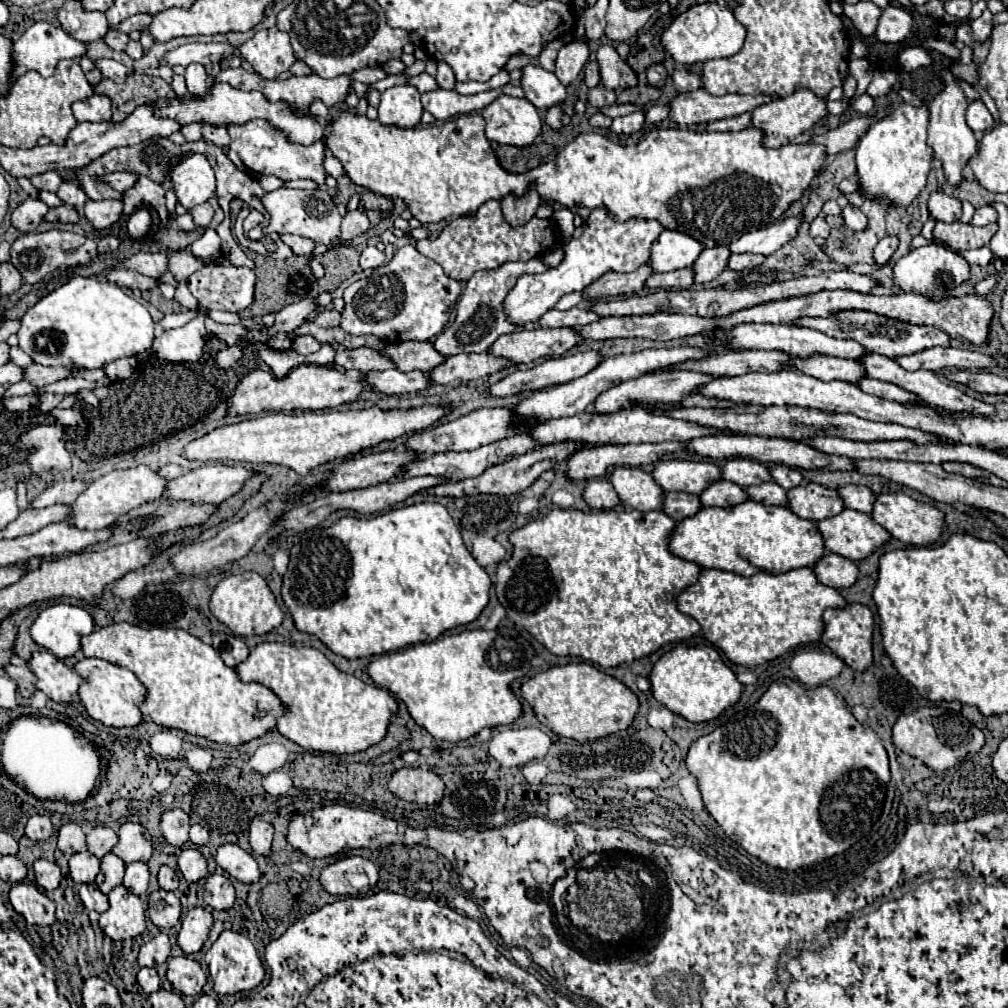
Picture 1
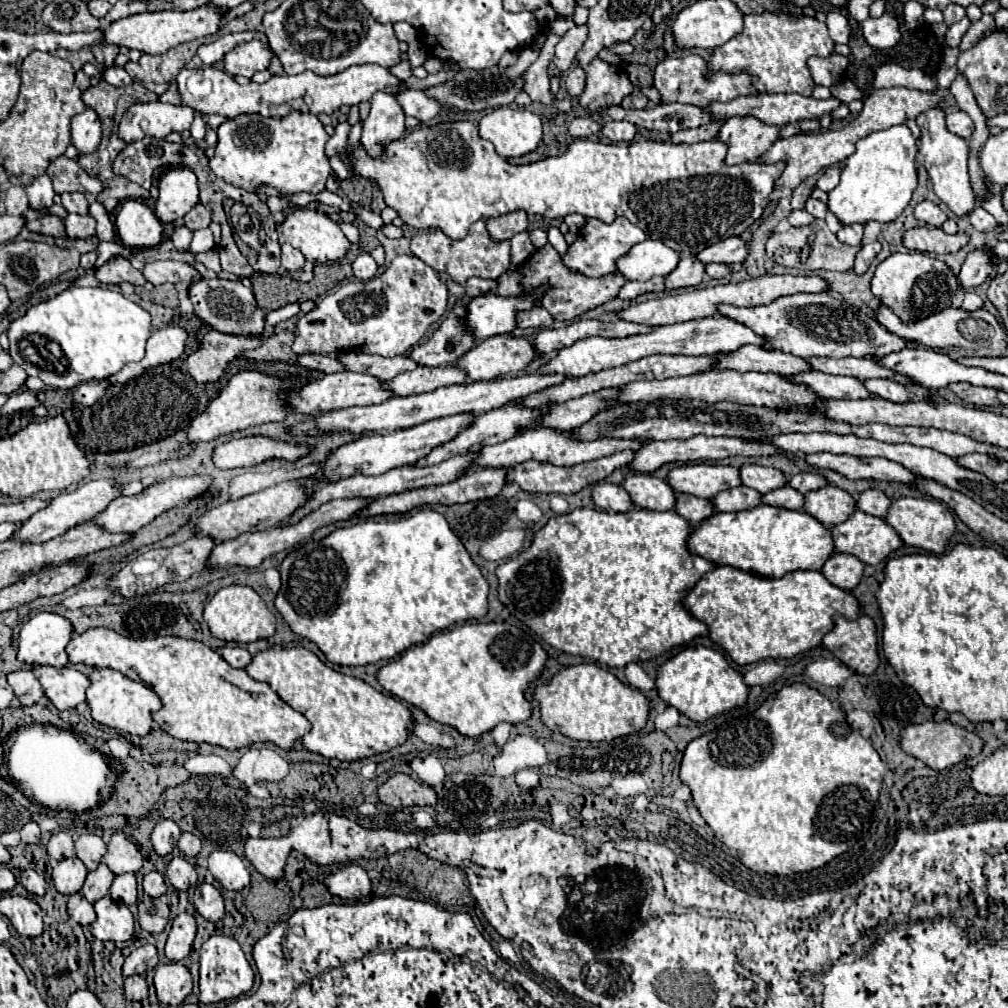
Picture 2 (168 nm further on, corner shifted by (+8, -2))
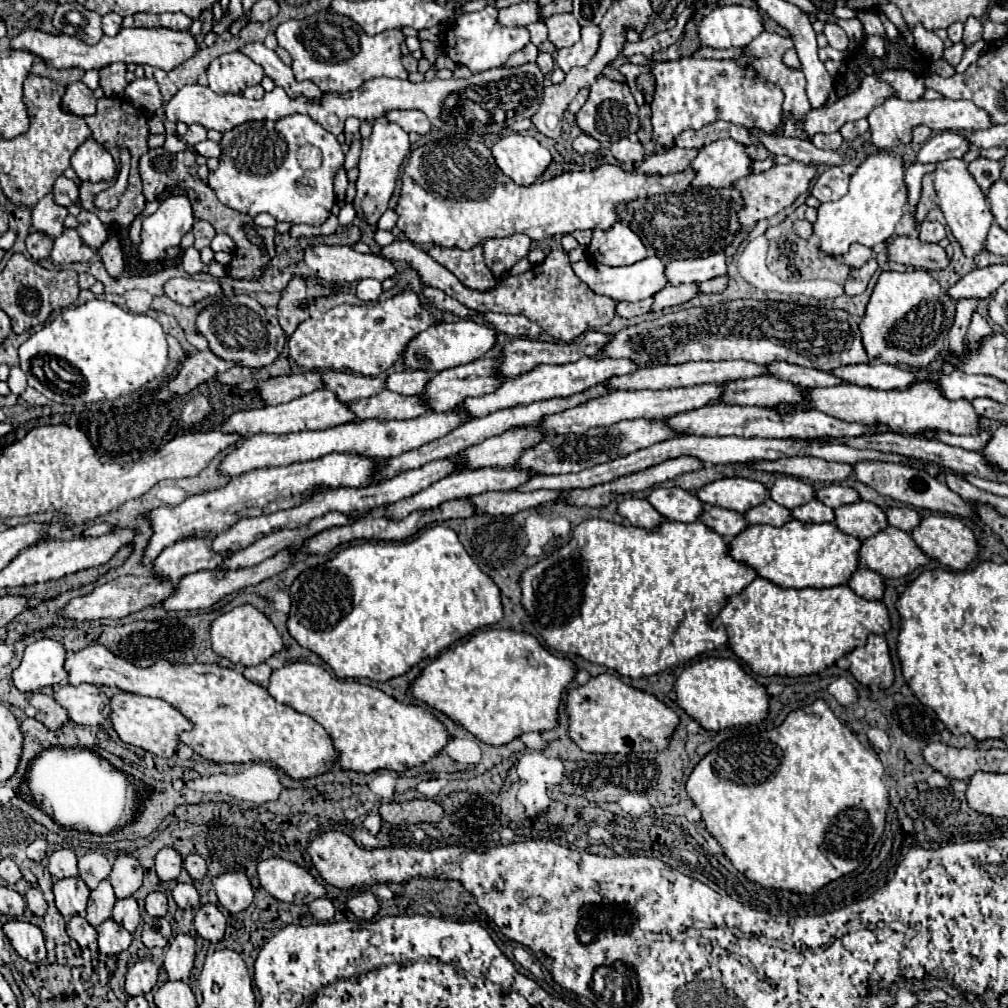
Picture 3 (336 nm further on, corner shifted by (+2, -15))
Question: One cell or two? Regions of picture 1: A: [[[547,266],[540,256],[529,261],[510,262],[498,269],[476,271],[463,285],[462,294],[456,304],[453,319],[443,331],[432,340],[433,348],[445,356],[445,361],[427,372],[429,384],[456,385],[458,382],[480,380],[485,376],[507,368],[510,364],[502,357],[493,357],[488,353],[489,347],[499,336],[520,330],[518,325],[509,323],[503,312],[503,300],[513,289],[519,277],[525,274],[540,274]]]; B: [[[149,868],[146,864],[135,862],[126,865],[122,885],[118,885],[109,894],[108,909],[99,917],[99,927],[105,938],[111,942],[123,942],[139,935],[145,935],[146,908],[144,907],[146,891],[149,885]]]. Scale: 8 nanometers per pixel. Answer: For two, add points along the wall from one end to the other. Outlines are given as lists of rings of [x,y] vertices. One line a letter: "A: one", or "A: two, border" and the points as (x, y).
A: two, border (487, 352), (461, 352), (456, 355), (445, 356)
B: two, border (122, 883), (126, 888), (144, 899)

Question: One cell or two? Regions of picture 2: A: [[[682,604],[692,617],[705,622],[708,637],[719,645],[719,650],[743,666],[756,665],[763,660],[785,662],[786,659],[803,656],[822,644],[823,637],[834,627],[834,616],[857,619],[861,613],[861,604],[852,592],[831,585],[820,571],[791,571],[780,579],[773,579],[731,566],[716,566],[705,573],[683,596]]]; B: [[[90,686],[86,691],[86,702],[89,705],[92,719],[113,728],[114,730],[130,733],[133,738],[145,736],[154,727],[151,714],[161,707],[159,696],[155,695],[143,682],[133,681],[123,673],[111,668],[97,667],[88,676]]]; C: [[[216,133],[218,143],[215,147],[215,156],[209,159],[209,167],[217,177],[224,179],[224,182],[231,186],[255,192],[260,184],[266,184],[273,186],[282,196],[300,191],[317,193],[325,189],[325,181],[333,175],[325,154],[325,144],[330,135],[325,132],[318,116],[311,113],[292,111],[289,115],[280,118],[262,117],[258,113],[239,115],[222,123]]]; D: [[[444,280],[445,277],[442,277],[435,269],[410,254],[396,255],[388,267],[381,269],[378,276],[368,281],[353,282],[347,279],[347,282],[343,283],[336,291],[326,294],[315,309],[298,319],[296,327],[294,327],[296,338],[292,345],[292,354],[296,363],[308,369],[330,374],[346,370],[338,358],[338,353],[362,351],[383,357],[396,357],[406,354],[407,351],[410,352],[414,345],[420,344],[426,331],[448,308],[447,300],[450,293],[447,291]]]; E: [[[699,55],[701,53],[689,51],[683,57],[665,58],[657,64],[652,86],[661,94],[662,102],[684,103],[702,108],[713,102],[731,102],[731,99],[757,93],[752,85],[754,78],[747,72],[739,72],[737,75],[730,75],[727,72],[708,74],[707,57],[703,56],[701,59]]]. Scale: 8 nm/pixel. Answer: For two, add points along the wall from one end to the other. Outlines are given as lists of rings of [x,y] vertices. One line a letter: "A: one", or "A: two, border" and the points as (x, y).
A: one
B: one
C: one
D: two, border (337, 356), (332, 353), (305, 352), (295, 357)
E: one

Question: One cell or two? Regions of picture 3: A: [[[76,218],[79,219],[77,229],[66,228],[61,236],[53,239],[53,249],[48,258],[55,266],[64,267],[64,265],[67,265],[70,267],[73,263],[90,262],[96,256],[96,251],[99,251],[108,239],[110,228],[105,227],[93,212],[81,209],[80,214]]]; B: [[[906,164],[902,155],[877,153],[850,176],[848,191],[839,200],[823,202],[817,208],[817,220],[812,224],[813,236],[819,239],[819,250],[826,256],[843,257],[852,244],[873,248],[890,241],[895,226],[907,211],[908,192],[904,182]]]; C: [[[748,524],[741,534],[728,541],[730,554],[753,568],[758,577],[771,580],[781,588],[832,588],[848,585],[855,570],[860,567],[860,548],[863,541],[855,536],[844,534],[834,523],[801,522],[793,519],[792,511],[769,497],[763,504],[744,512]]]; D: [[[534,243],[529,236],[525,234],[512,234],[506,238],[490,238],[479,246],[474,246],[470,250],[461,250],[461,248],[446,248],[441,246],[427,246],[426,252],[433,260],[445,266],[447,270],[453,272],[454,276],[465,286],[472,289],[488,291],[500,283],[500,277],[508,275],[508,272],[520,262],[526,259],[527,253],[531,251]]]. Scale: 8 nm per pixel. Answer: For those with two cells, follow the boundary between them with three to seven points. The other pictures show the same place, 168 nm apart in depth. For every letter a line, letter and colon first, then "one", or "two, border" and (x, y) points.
A: two, border (76, 229), (80, 239), (95, 251)
B: one
C: two, border (792, 519), (780, 526), (766, 523), (750, 525)
D: two, border (480, 245), (484, 264), (498, 278)

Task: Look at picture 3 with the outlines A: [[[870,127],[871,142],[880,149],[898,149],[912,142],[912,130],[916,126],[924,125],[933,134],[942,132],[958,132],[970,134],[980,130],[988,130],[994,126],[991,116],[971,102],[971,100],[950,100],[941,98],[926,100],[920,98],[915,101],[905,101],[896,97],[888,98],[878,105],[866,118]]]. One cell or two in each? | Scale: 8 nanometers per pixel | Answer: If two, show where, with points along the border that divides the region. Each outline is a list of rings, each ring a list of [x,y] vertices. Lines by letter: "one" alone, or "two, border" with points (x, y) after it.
A: one

